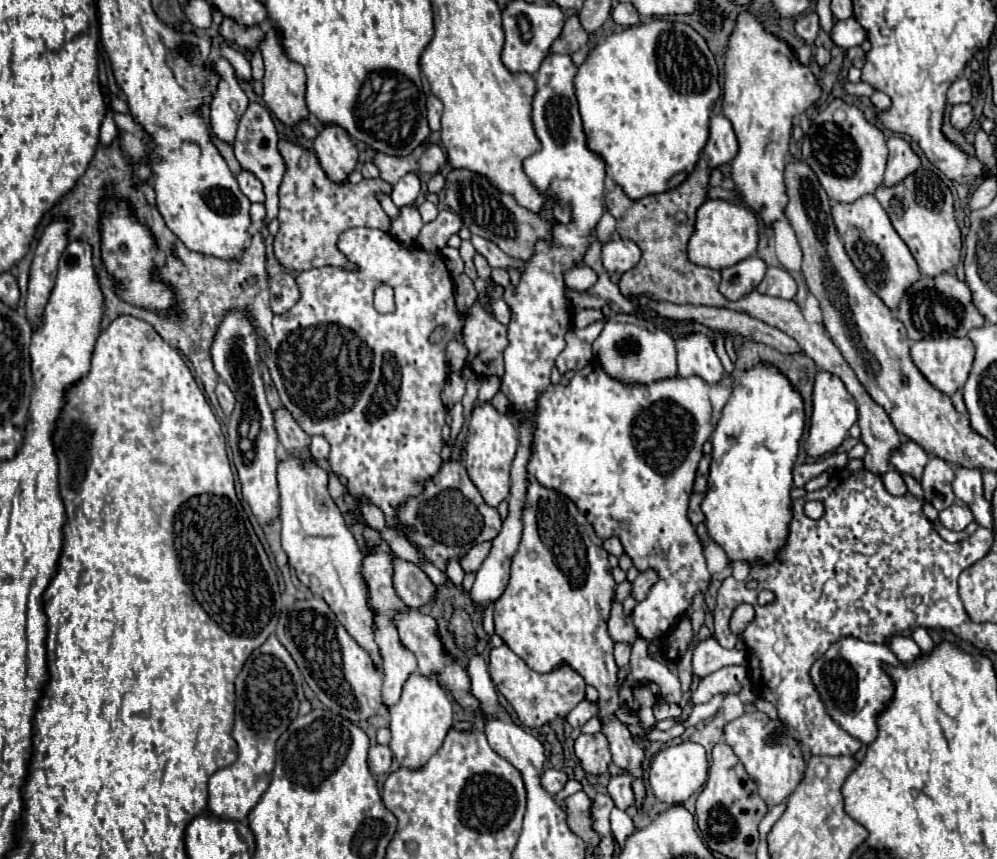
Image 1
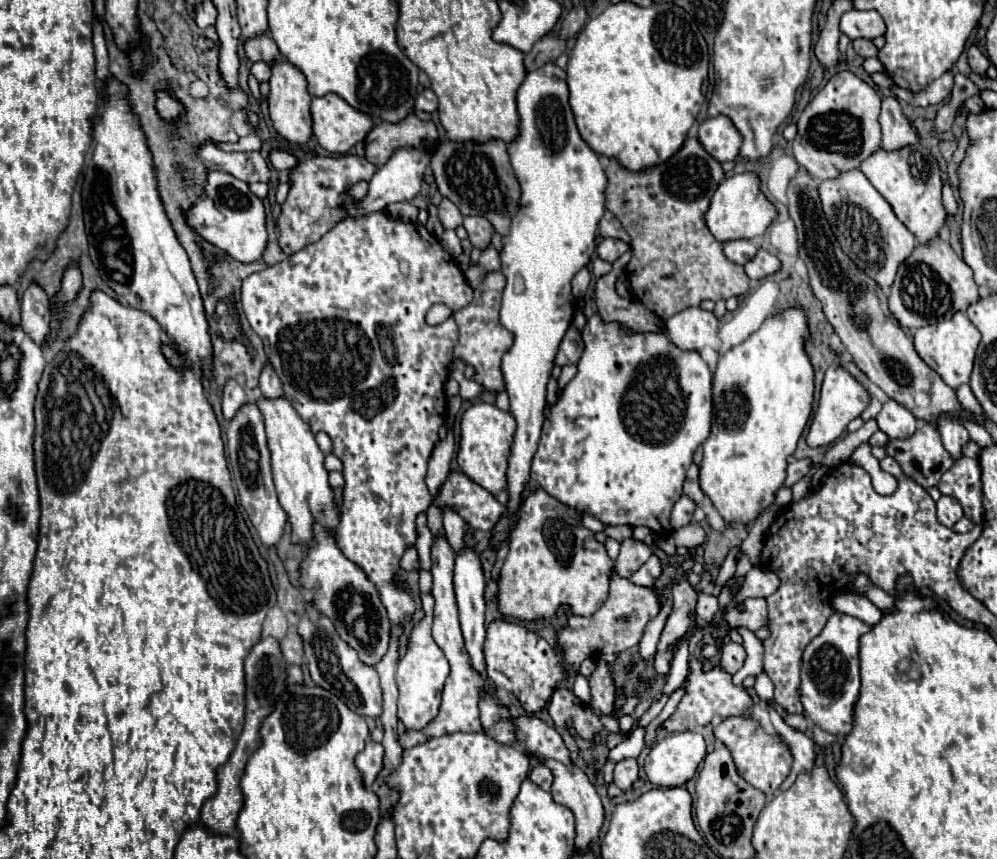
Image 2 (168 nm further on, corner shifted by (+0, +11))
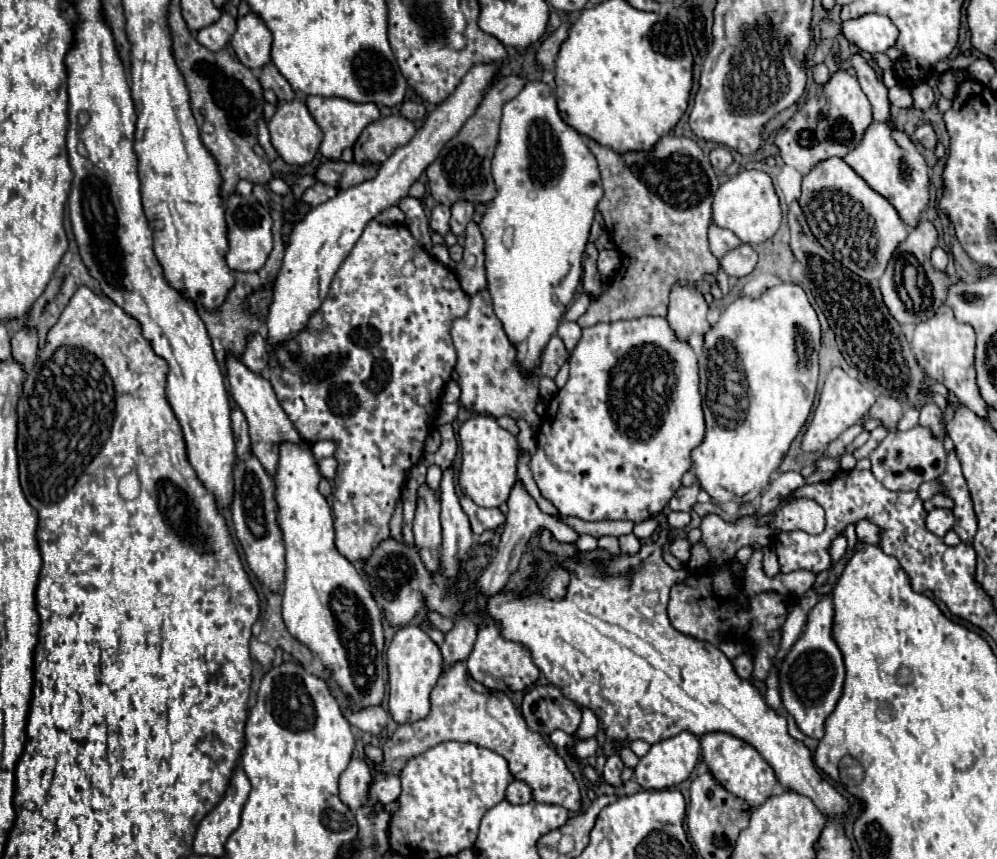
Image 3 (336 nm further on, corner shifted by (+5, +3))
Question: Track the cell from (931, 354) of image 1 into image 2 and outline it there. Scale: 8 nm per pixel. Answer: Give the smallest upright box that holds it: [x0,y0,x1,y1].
[913,313,981,389]

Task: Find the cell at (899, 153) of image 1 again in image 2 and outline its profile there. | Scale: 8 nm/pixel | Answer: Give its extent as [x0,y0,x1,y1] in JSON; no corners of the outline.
[879,97,919,151]

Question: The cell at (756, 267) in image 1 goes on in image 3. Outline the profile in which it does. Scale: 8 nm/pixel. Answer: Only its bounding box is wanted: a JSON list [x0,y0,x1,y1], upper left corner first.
[708,223,740,259]

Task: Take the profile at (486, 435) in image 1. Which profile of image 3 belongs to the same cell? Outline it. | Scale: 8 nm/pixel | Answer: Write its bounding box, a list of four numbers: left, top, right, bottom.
[460,415,518,507]

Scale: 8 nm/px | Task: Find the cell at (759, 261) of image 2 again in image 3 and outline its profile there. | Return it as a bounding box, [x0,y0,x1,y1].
[720,243,758,277]

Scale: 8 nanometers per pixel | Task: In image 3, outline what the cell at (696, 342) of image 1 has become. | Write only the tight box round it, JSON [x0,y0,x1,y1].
[666,283,710,341]

